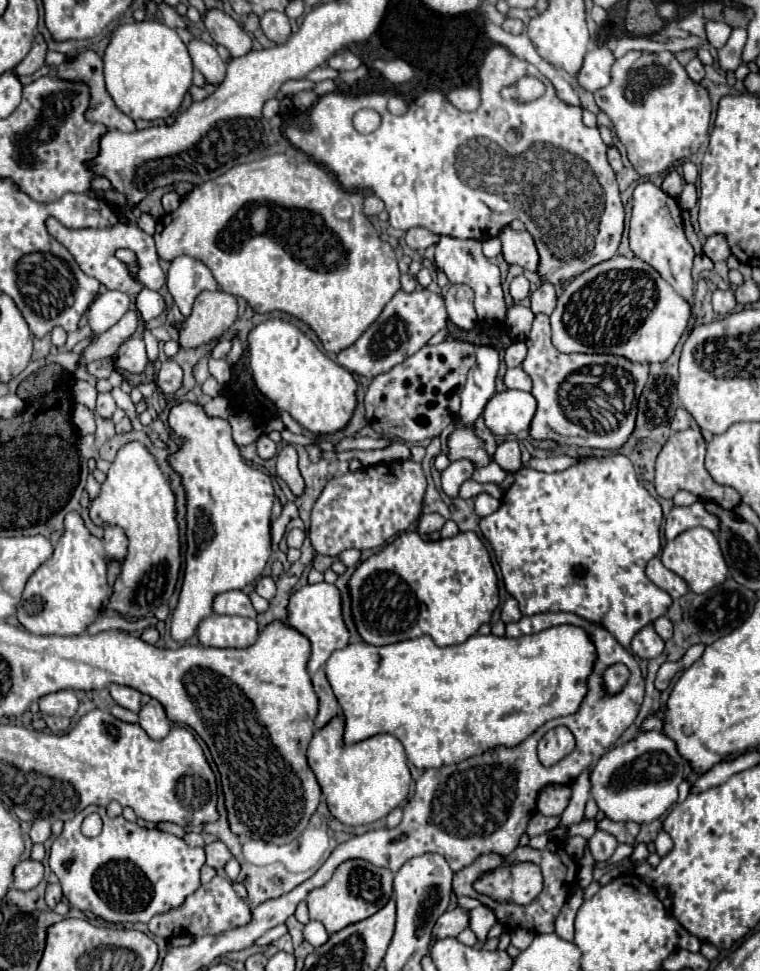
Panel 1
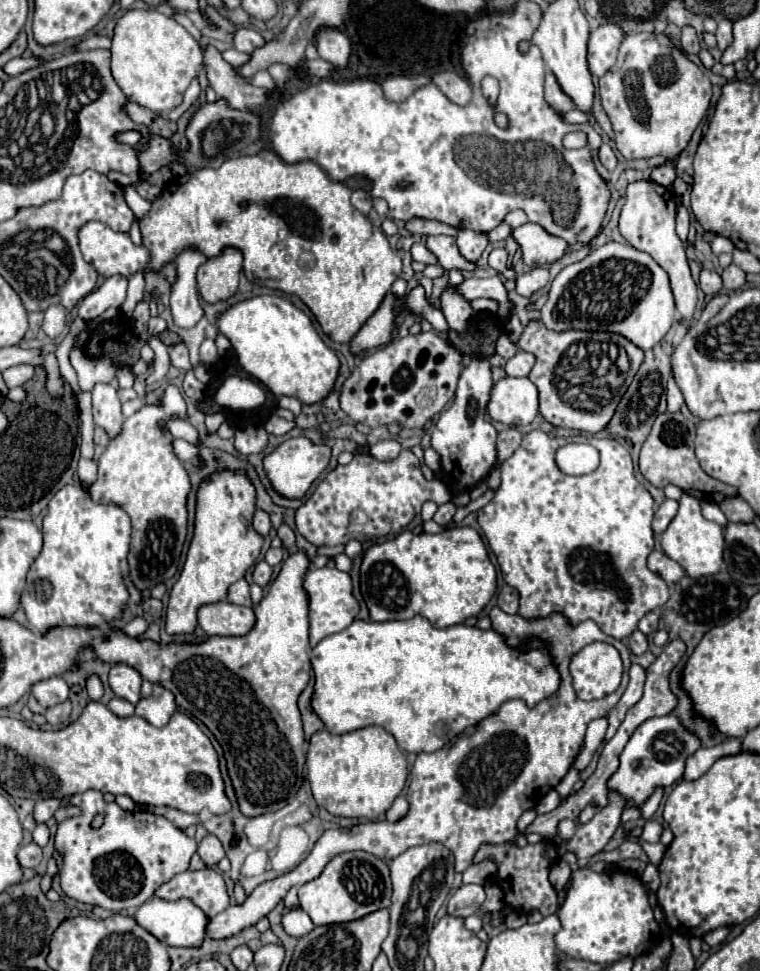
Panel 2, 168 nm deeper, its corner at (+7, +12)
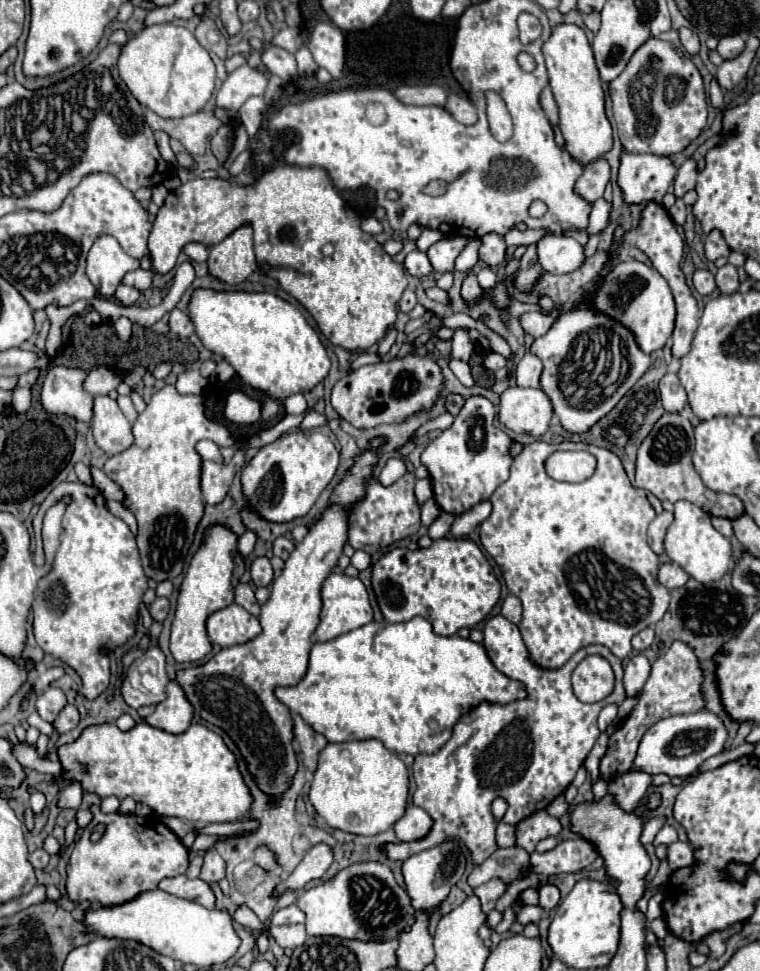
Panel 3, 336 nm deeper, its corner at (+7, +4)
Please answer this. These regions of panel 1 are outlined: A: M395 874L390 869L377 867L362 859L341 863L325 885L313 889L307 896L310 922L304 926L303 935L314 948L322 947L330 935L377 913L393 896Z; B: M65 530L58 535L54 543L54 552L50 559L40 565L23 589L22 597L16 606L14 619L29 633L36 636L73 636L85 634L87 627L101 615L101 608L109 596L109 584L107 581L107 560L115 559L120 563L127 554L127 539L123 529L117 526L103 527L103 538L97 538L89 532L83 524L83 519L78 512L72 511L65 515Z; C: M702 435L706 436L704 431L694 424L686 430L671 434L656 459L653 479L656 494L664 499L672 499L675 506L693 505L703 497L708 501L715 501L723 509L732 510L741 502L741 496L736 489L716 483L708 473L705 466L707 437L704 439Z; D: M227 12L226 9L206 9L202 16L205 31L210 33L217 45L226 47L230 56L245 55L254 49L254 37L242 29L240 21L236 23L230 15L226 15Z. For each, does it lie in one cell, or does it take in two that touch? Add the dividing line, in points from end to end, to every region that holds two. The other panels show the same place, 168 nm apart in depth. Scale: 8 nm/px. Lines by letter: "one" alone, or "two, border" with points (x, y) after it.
A: two, border (310, 920), (317, 920), (330, 934)
B: one
C: two, border (698, 498), (692, 492), (680, 489), (673, 495), (673, 499)
D: one

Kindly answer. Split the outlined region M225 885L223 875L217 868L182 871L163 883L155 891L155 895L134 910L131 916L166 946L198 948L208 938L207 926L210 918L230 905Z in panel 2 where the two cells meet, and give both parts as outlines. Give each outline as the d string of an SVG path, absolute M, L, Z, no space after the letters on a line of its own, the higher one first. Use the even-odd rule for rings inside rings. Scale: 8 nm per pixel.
M205 867L195 871L182 871L163 883L155 895L167 901L192 899L209 918L223 912L230 905L222 873L217 868Z
M153 895L151 899L147 899L145 903L134 910L131 916L136 923L166 946L198 948L208 938L207 926L210 918L203 909L195 905L192 899L181 898L178 901L167 901L167 899Z

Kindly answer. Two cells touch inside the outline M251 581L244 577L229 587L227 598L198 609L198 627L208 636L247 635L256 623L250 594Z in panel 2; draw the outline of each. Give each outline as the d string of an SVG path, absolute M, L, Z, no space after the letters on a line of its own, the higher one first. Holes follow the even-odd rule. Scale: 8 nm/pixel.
M247 577L235 581L235 583L229 587L226 600L235 605L253 607L254 604L250 594L250 584L251 581L249 581Z
M218 601L198 609L198 627L208 636L243 636L254 627L256 617L253 607L244 607Z

